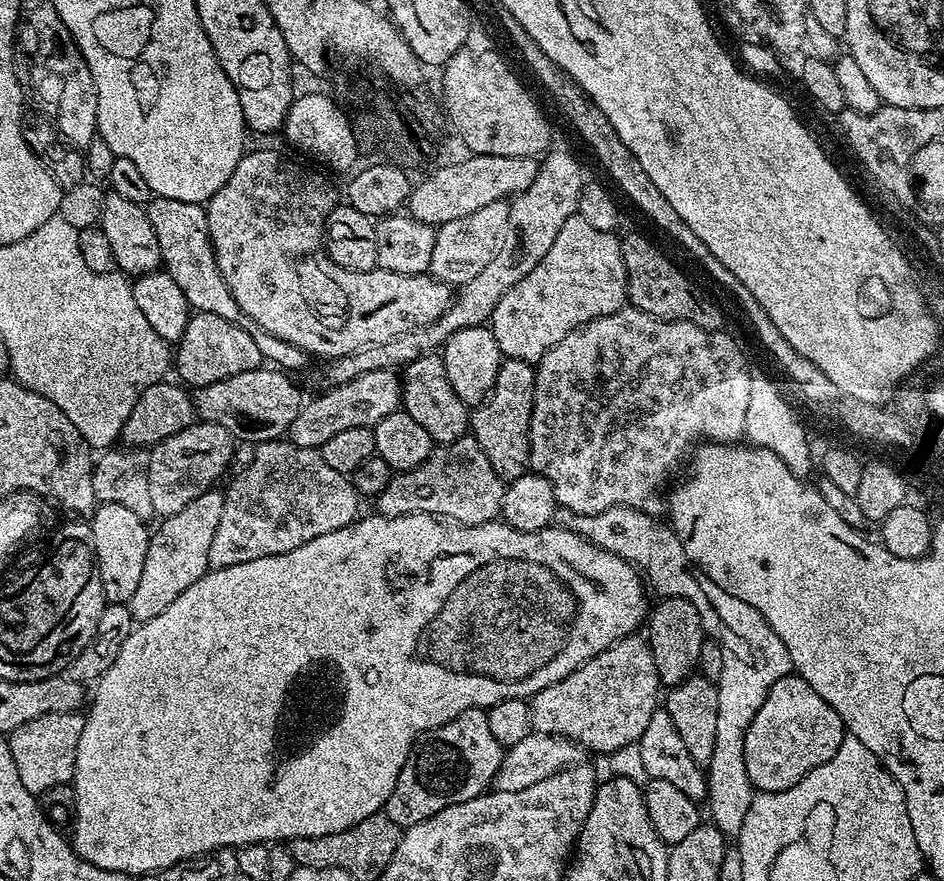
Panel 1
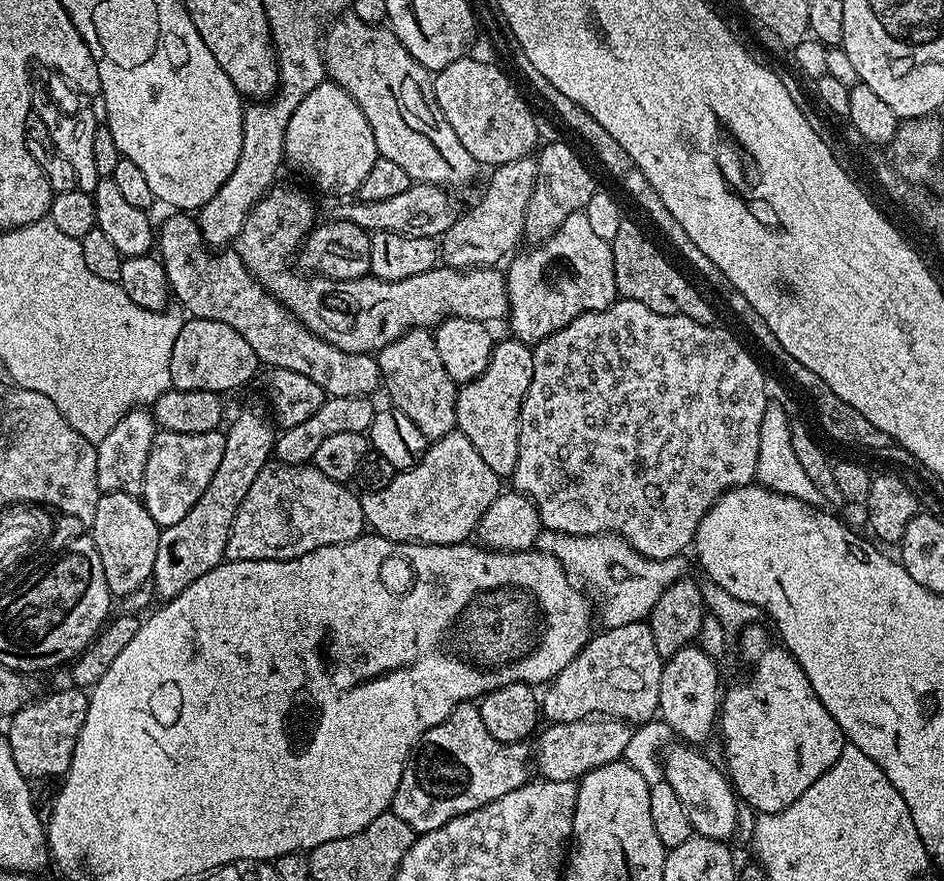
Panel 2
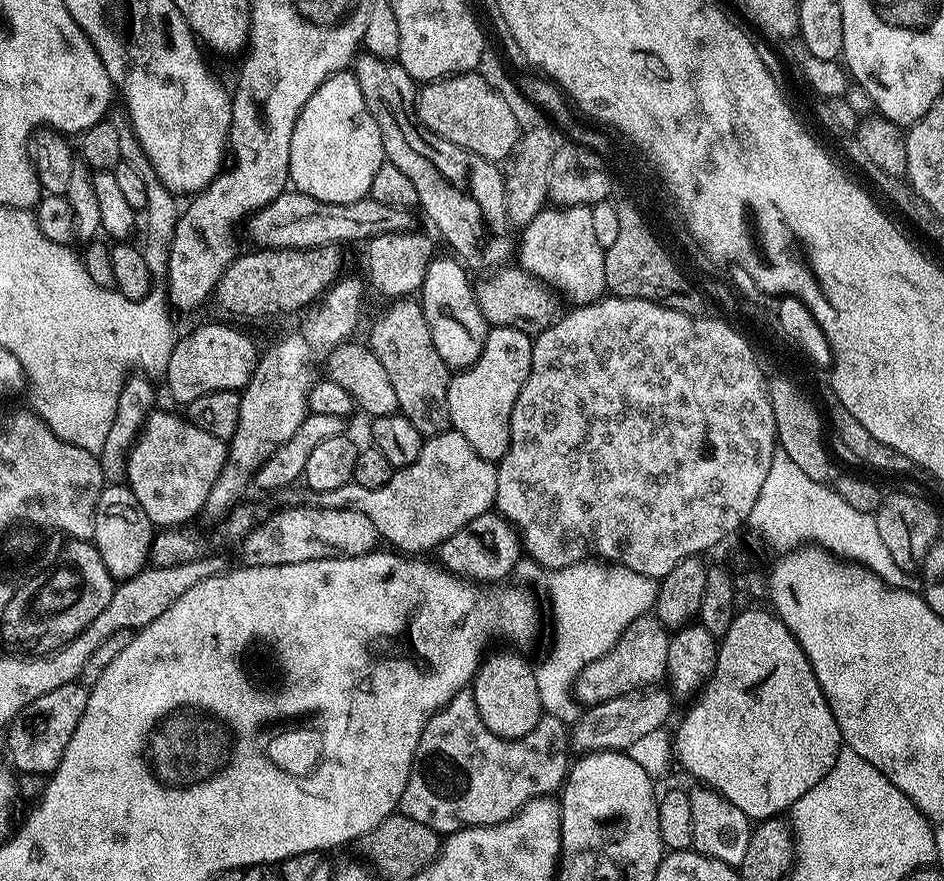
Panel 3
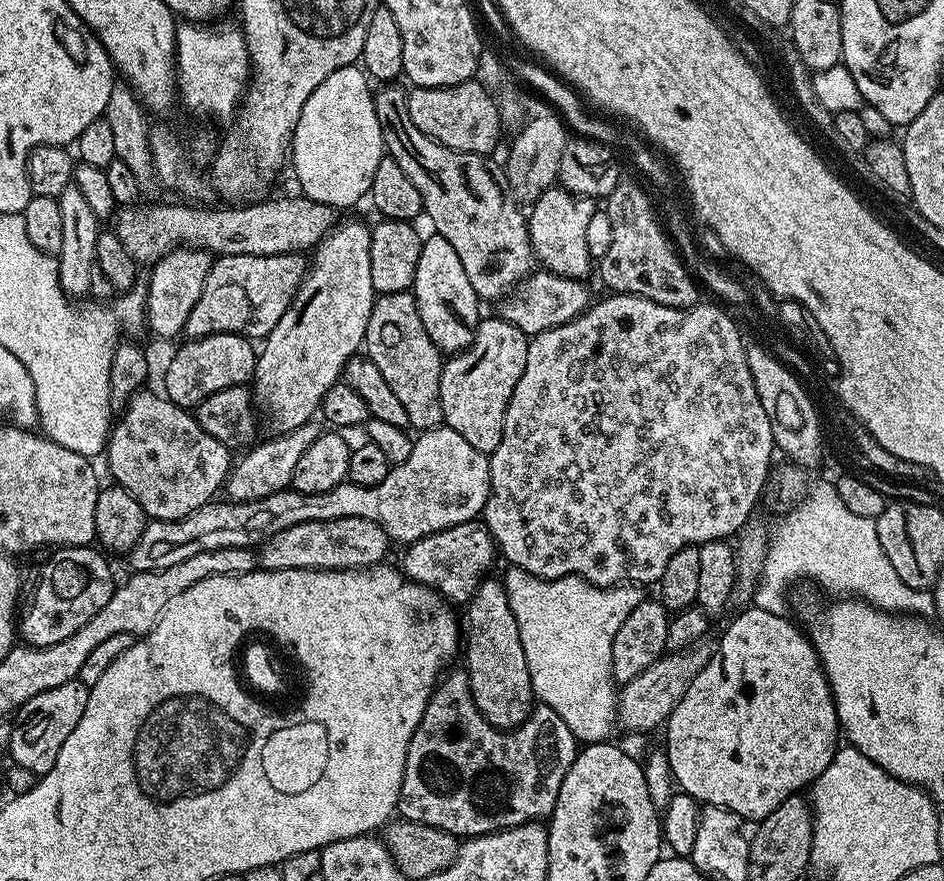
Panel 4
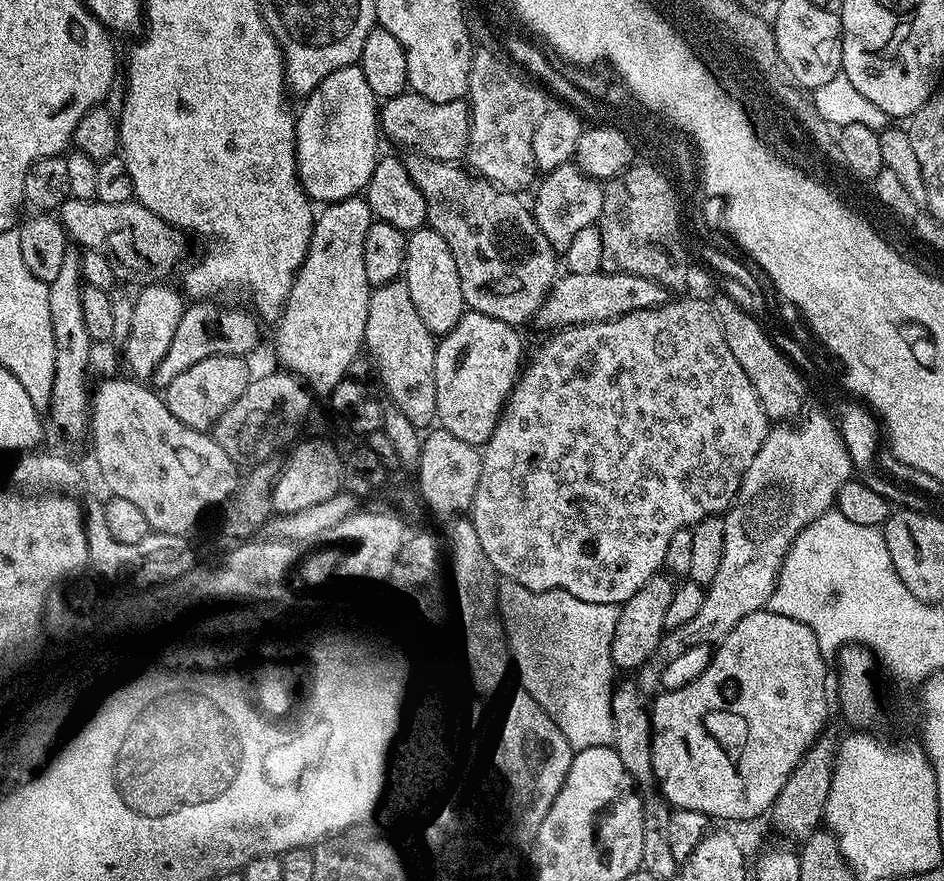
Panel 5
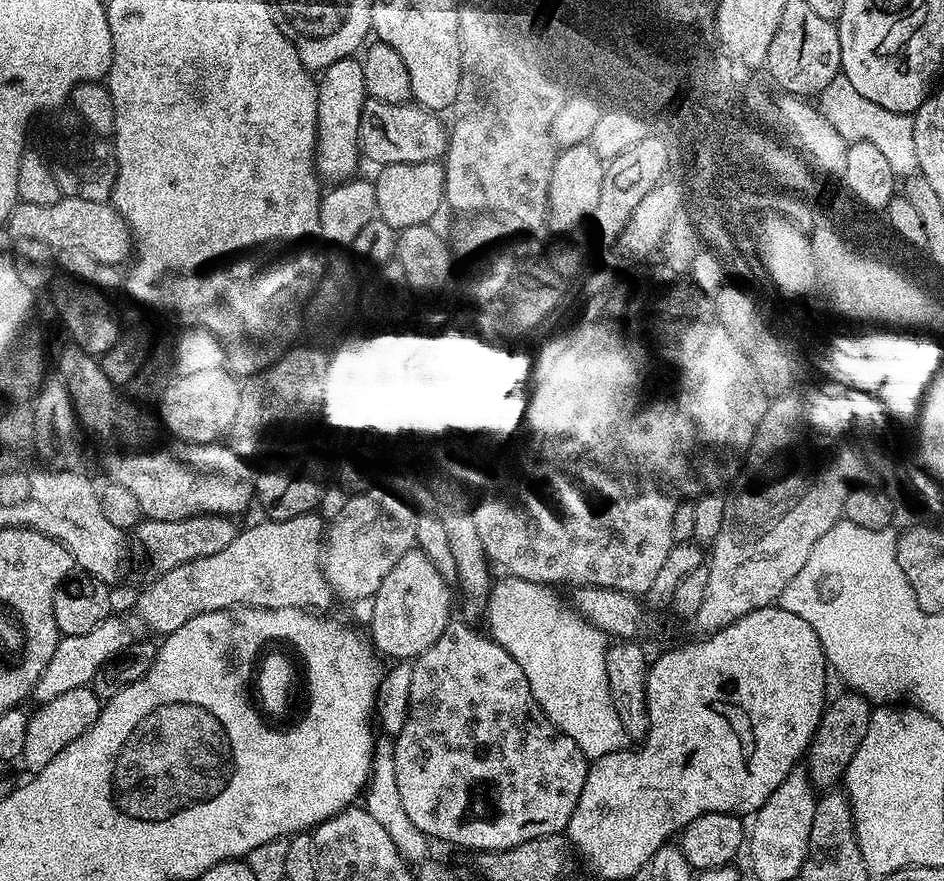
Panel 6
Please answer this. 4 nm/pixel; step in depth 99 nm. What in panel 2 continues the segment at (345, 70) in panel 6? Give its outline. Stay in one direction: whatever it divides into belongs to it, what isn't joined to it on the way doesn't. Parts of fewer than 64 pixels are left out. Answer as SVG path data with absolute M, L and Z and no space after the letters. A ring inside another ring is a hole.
M325 82L314 86L302 102L294 110L290 122L286 126L286 138L284 139L284 158L290 165L293 164L304 176L312 176L312 180L324 192L333 192L336 198L348 198L359 193L362 181L366 178L370 166L378 158L376 143L374 142L374 130L370 130L370 122L366 122L366 114L358 110L358 102L342 90L342 86Z

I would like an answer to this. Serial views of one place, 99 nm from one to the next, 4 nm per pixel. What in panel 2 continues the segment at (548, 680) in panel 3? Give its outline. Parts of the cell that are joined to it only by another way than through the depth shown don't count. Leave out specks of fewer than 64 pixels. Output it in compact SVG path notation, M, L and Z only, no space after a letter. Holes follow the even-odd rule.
M544 530L536 540L536 548L555 556L566 571L573 577L581 576L601 596L598 620L604 628L647 621L654 610L654 602L662 598L662 590L689 575L683 555L651 560L635 552L621 536L615 534L566 536L563 532Z

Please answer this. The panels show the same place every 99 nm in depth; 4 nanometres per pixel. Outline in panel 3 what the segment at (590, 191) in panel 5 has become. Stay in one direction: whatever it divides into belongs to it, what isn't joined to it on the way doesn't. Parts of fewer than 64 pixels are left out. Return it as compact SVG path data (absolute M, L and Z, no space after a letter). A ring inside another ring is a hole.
M575 204L569 208L559 206L545 207L525 226L518 236L519 267L526 271L540 284L547 286L557 297L565 296L569 305L593 304L606 292L606 266L604 265L605 249L598 246L598 237L592 225L592 210L587 204Z

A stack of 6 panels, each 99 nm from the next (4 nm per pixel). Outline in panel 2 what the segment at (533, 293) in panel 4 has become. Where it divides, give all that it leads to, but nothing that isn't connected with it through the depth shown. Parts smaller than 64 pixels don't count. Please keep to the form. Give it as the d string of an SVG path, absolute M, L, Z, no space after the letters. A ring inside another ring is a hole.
M273 186L264 193L250 210L242 230L236 235L234 250L248 267L248 272L257 280L275 300L280 301L318 338L338 346L338 350L347 352L366 352L375 354L385 348L394 338L409 332L412 328L435 329L437 324L449 316L470 318L481 322L503 321L508 315L508 282L505 273L499 267L470 268L461 270L447 266L437 266L414 278L401 280L380 280L371 274L353 280L331 280L328 276L305 274L294 267L294 257L299 253L304 237L317 223L316 208L312 200L300 188L280 188Z

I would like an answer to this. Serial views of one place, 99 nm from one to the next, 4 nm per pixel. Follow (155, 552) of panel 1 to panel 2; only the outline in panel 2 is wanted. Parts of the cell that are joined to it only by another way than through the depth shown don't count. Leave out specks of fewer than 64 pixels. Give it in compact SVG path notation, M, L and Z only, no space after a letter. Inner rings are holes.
M248 408L236 416L232 425L226 428L226 451L222 454L222 463L218 465L214 478L210 478L210 486L190 506L190 514L186 518L174 522L174 526L163 529L158 538L158 554L154 558L154 570L150 581L155 595L161 596L161 601L167 602L182 594L190 582L202 578L219 564L225 563L226 542L230 538L230 526L234 522L234 514L246 498L246 490L258 478L258 470L270 463L274 452L274 431L269 417Z

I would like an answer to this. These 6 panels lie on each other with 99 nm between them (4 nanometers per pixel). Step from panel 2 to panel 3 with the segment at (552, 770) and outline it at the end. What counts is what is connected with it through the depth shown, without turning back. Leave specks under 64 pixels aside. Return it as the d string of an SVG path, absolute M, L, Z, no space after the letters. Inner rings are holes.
M644 690L639 694L619 696L601 704L591 705L581 711L579 720L570 728L570 744L577 753L624 752L629 750L638 738L652 730L658 730L668 724L668 715L672 712L673 697L667 691Z

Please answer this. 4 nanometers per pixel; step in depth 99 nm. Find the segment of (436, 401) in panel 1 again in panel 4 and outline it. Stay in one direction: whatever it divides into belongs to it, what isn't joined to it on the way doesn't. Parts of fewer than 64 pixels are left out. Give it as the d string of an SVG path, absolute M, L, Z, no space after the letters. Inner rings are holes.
M411 291L385 292L377 295L372 304L370 322L366 326L363 351L372 359L374 366L382 370L390 390L402 401L406 410L409 425L417 433L425 432L431 428L439 428L444 424L442 414L442 394L440 393L440 369L442 367L442 353L439 348L430 342L430 334L426 334L426 326L422 326L422 318L418 318L416 298Z

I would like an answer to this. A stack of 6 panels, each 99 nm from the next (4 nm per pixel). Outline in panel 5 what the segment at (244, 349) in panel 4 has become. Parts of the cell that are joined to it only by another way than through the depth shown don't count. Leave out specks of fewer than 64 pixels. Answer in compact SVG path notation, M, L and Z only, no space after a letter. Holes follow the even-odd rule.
M217 352L194 362L194 366L186 366L163 389L162 395L166 406L180 422L186 422L191 428L211 429L217 417L230 402L246 390L246 386L254 379L254 372L248 369L249 361L242 356L229 352Z

